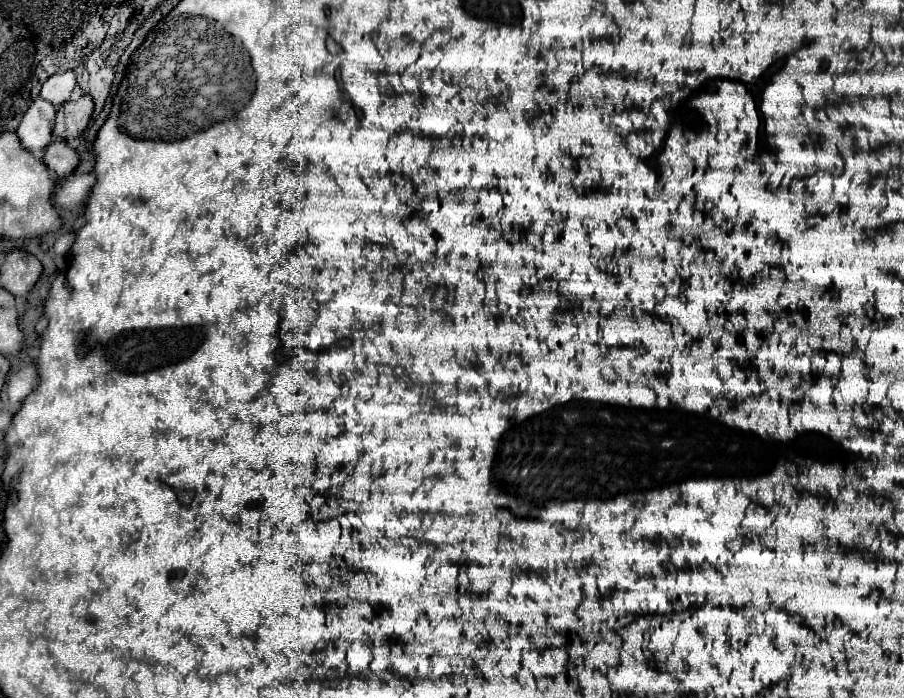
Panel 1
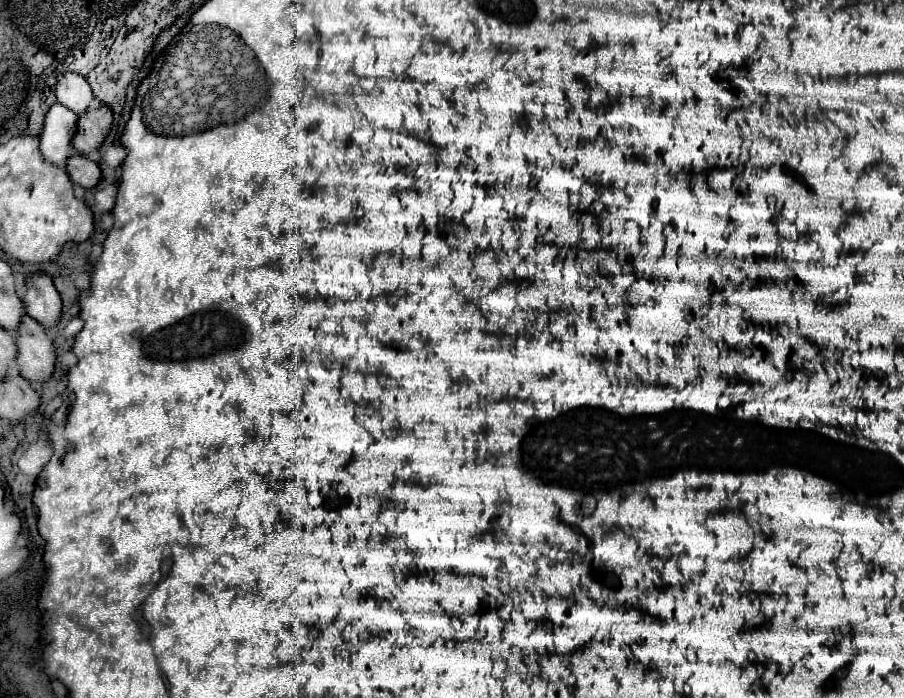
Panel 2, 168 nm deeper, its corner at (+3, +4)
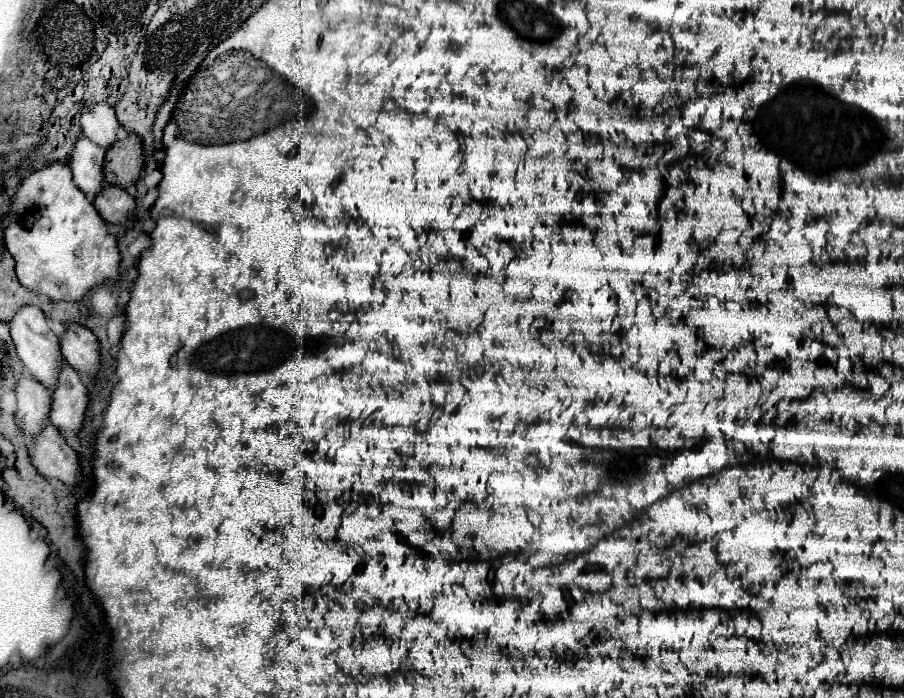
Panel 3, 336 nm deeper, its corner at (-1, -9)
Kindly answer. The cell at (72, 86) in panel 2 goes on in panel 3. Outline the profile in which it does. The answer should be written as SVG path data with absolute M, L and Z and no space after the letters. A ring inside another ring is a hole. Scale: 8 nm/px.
M99 102L99 104L93 104L91 110L81 112L83 134L89 136L89 140L93 140L101 148L107 148L109 144L113 144L113 140L117 140L115 138L117 126L119 126L119 122L109 104Z

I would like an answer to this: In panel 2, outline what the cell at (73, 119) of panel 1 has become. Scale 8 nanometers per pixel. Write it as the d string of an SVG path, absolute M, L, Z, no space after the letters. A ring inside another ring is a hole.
M109 107L89 109L79 117L77 133L73 137L73 147L79 155L89 155L97 151L113 127L113 111Z

